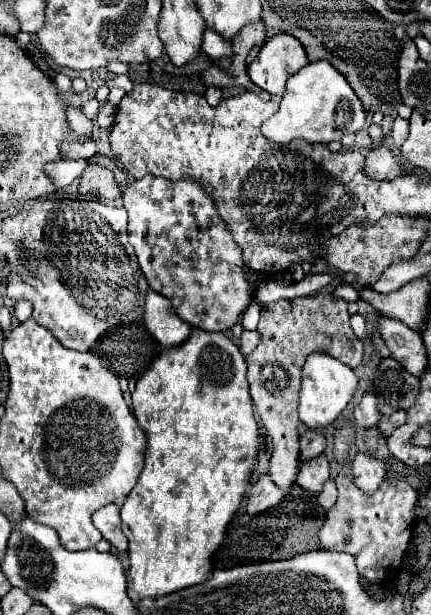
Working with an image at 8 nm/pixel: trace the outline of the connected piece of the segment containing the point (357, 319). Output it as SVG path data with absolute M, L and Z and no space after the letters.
M352 315L350 317L350 325L352 325L352 329L354 329L354 333L358 335L358 337L370 337L370 333L368 333L368 327L366 327L366 321L364 321L364 317L362 315Z

